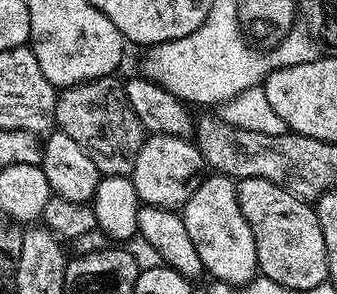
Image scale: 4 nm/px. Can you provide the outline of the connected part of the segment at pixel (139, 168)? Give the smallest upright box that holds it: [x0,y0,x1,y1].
[131,135,205,211]

